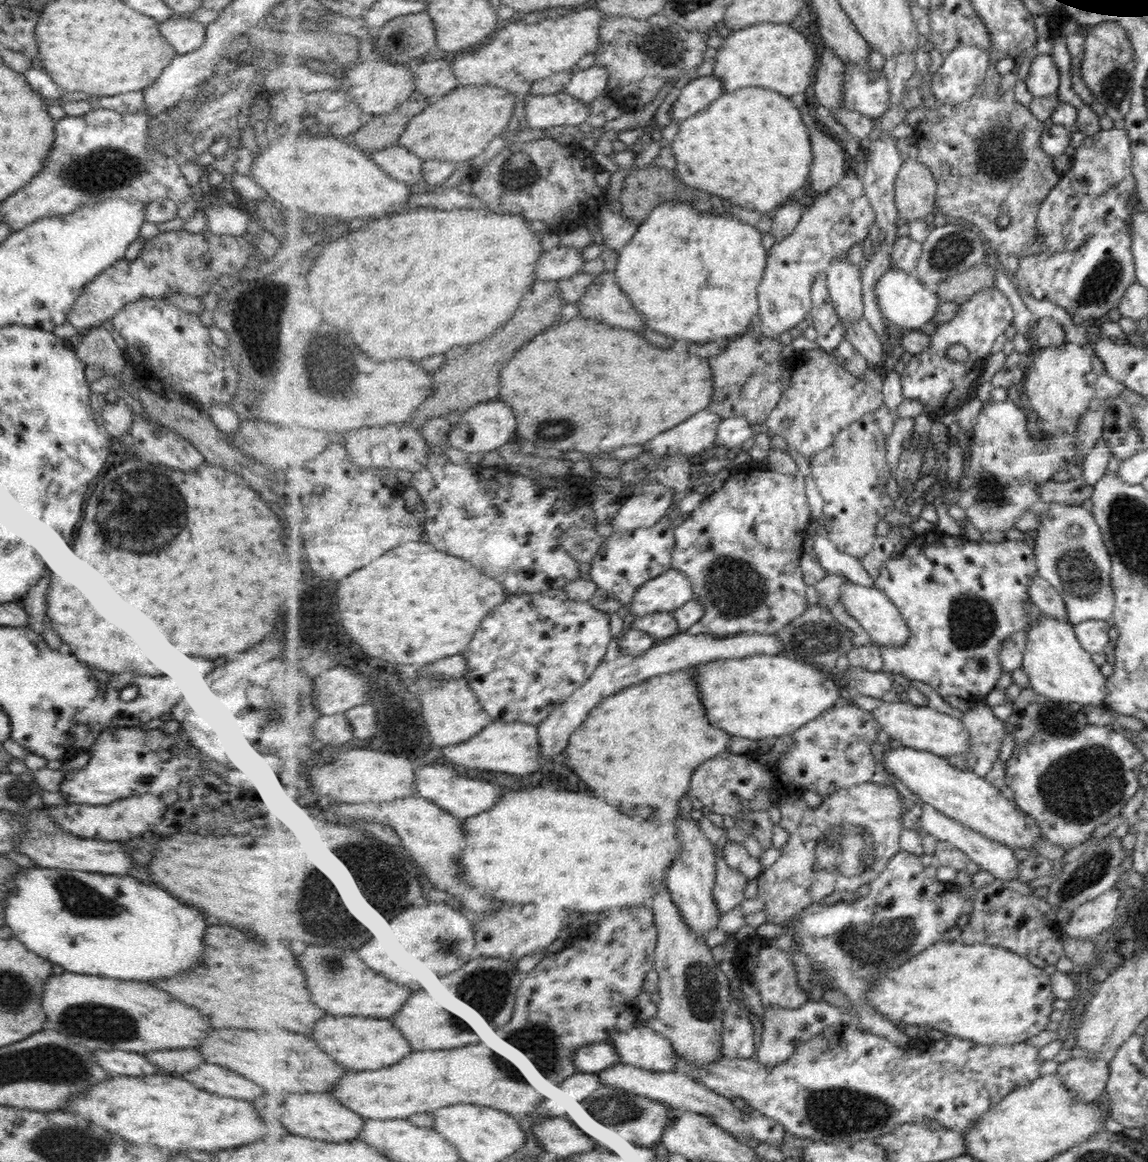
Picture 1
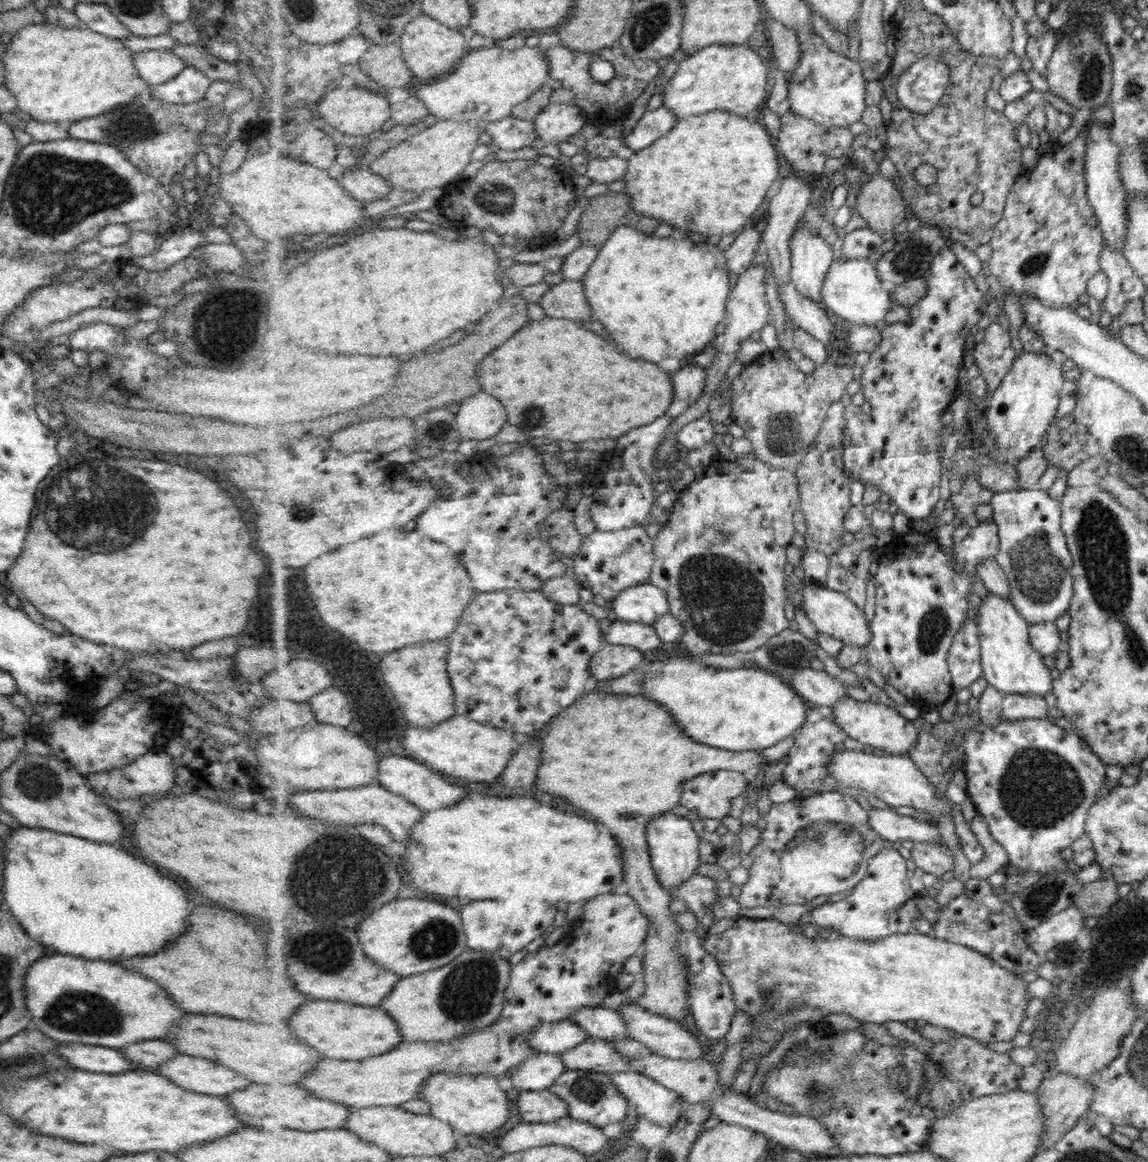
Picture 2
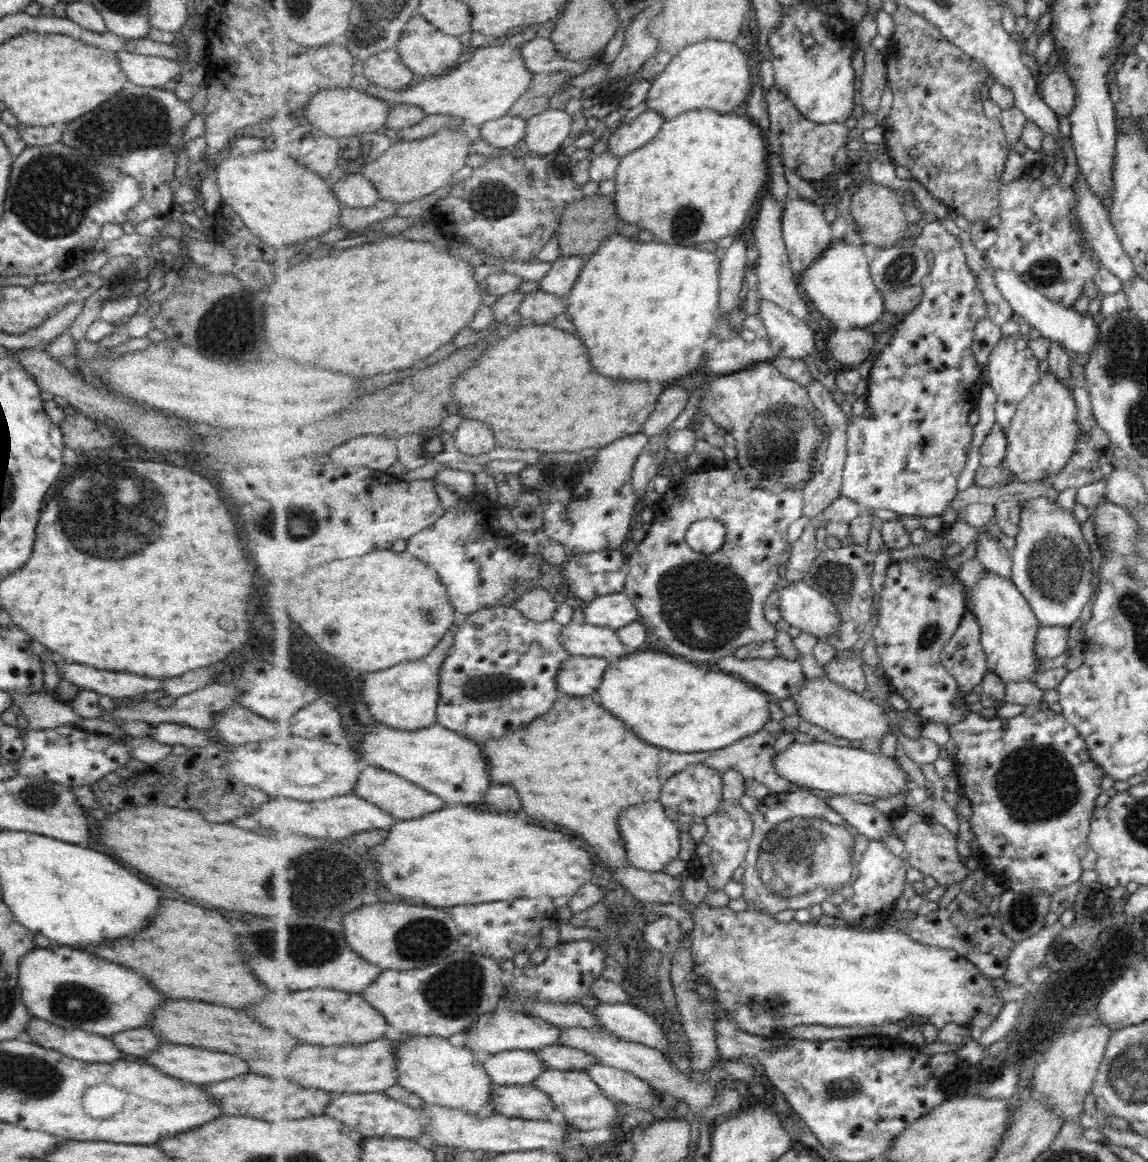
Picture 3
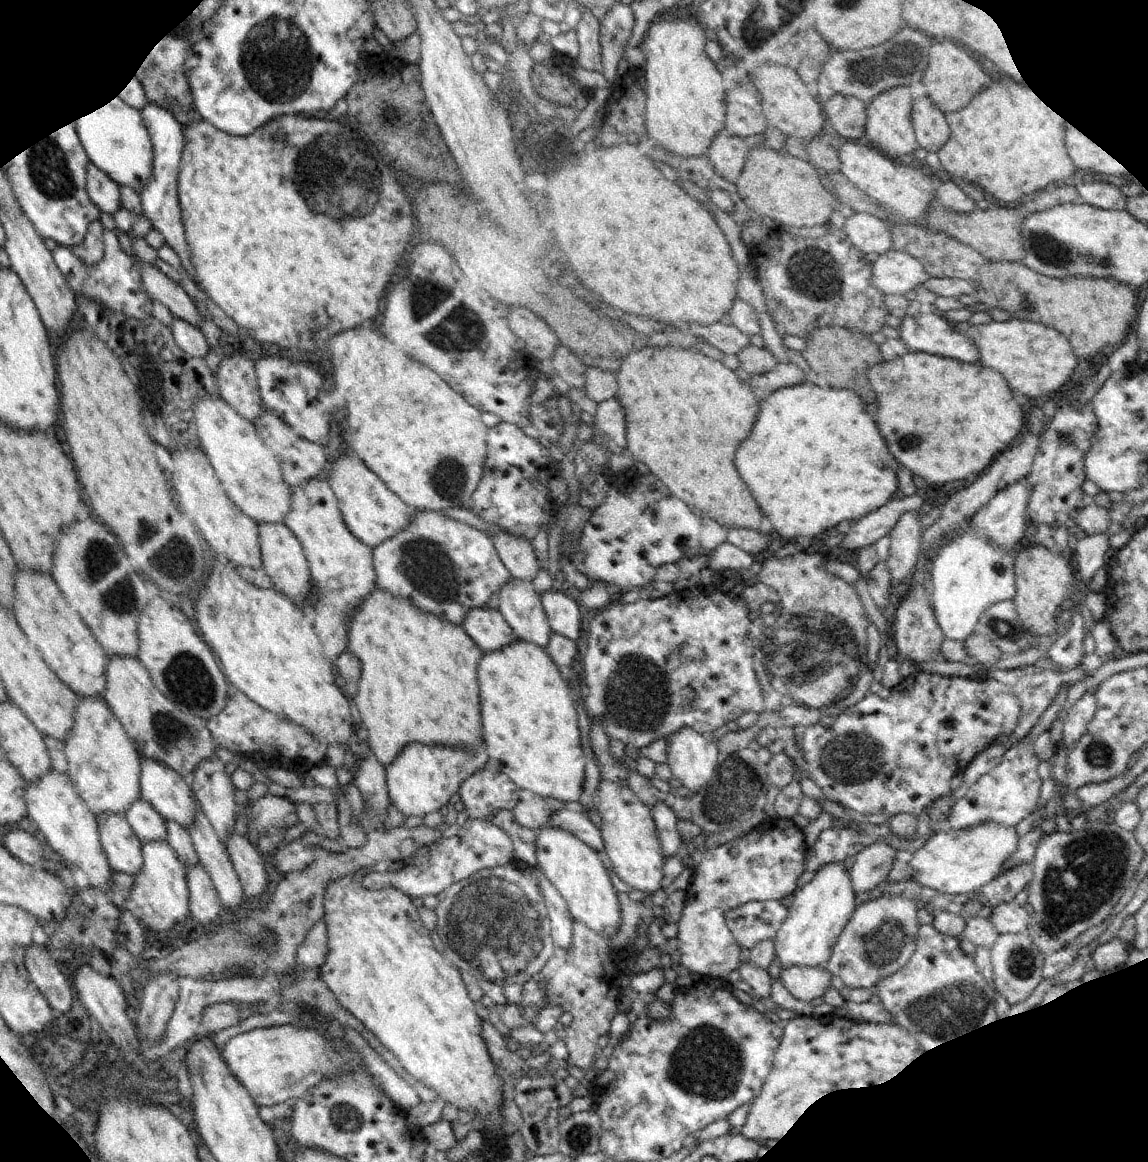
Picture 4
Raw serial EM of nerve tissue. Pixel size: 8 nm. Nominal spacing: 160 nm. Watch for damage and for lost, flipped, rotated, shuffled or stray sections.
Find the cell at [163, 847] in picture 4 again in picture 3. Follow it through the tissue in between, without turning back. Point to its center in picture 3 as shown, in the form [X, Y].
[576, 1094]

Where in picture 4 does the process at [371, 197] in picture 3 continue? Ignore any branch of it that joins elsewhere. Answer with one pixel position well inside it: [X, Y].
[728, 152]

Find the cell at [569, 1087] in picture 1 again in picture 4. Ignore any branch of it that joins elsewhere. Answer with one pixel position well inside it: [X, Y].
[145, 822]

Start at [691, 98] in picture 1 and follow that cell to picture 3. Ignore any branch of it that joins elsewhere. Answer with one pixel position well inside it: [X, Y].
[641, 132]

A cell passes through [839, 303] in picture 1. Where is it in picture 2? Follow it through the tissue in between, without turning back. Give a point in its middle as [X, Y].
[812, 258]

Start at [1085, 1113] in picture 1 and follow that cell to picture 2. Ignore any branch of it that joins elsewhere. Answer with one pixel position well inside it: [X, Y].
[1001, 1134]

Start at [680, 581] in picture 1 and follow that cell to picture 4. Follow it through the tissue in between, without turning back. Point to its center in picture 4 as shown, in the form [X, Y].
[563, 613]

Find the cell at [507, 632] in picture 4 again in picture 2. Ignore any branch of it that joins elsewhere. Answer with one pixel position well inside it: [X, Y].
[615, 661]

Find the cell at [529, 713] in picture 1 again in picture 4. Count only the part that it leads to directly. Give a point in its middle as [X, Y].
[445, 569]

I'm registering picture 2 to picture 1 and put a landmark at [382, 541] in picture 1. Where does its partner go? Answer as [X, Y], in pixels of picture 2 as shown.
[373, 521]

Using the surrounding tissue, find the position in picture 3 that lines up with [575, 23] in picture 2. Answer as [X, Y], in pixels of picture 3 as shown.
[580, 19]

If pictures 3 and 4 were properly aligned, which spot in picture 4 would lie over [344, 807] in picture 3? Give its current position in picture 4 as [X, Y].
[254, 544]

